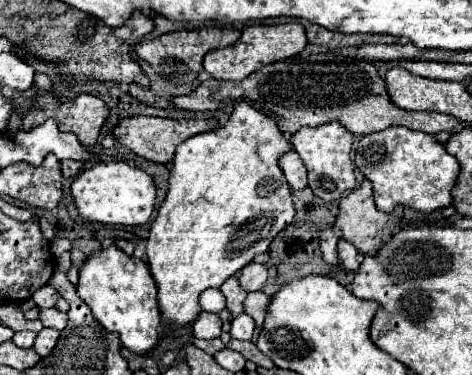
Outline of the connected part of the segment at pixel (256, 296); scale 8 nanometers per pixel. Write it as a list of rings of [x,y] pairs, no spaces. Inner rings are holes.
[[[263,291],[247,293],[247,299],[243,301],[245,313],[249,317],[253,317],[253,321],[255,321],[257,327],[263,325],[263,317],[265,317],[265,311],[267,311],[267,301],[269,301],[269,297]]]

